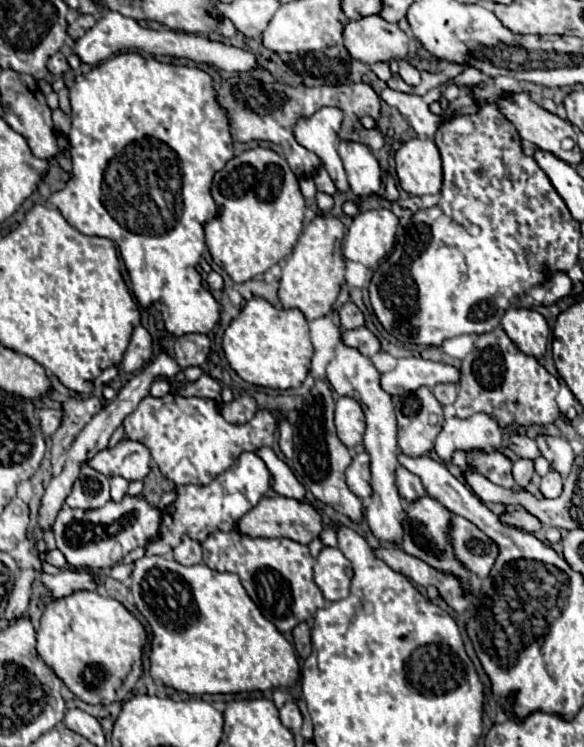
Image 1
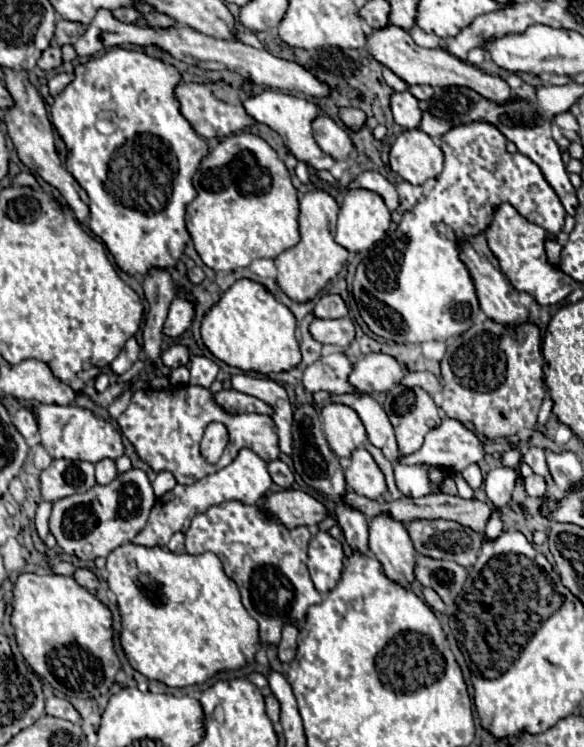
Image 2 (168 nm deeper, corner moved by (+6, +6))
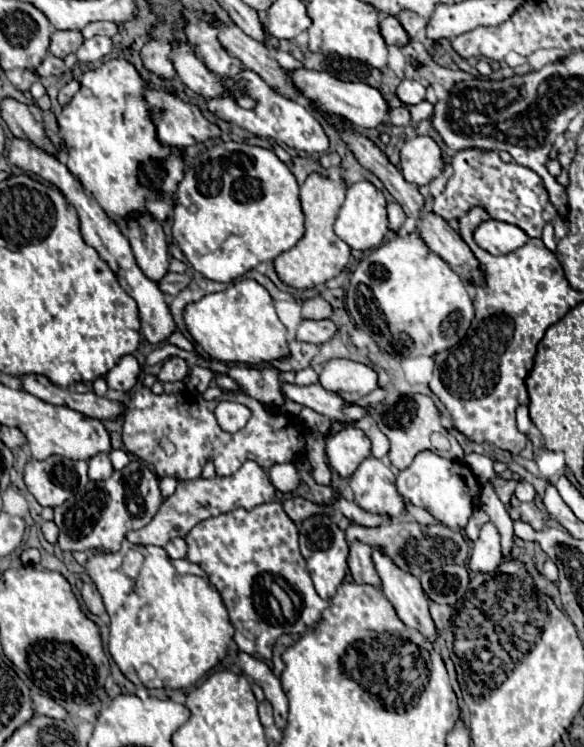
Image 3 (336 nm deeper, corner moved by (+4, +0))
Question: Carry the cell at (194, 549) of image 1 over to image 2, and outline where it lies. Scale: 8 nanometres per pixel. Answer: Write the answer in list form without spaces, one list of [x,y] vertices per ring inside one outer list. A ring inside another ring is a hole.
[[[175,532],[167,544],[167,548],[175,554],[183,554],[185,552],[185,536],[181,532]]]

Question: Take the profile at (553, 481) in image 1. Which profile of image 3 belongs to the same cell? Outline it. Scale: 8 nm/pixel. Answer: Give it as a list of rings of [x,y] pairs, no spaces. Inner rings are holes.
[[[517,482],[517,488],[515,488],[515,496],[517,500],[521,502],[531,502],[535,498],[535,488],[529,484],[529,482]]]

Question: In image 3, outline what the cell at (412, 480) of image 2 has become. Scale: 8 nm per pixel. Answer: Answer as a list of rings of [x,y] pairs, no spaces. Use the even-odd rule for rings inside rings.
[[[423,450],[415,456],[413,464],[399,472],[397,476],[397,490],[399,494],[409,500],[413,506],[425,508],[431,516],[441,520],[445,526],[453,530],[463,530],[467,526],[467,520],[471,512],[475,510],[479,502],[479,480],[471,472],[471,486],[467,482],[467,472],[471,472],[463,462],[447,460],[431,450]]]

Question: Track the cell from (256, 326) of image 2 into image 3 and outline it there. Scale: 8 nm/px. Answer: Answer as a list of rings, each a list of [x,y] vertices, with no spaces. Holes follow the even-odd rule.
[[[241,278],[221,292],[205,294],[201,300],[185,306],[183,318],[193,340],[213,360],[257,366],[289,354],[287,328],[277,318],[269,292],[255,280]]]

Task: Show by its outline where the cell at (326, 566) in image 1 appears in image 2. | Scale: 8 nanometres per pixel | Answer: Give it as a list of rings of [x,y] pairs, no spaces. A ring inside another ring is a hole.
[[[327,532],[313,534],[309,542],[307,568],[315,588],[321,594],[327,594],[329,590],[333,590],[341,580],[341,570],[343,570],[341,544],[335,538],[331,538]]]

